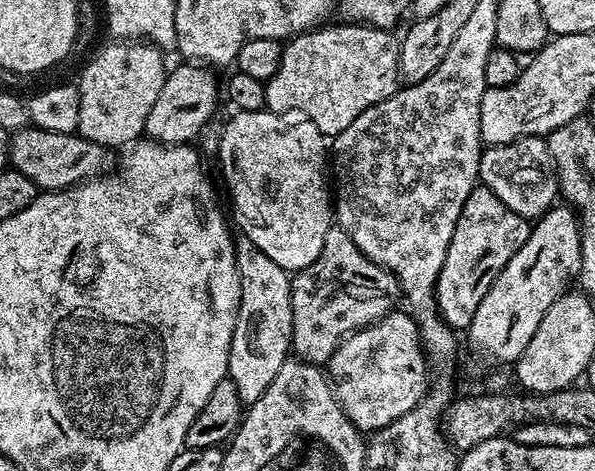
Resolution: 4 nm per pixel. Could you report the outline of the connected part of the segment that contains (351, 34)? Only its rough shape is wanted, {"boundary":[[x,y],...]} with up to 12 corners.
{"boundary":[[318,26],[282,47],[266,109],[326,138],[391,98],[401,42]]}

